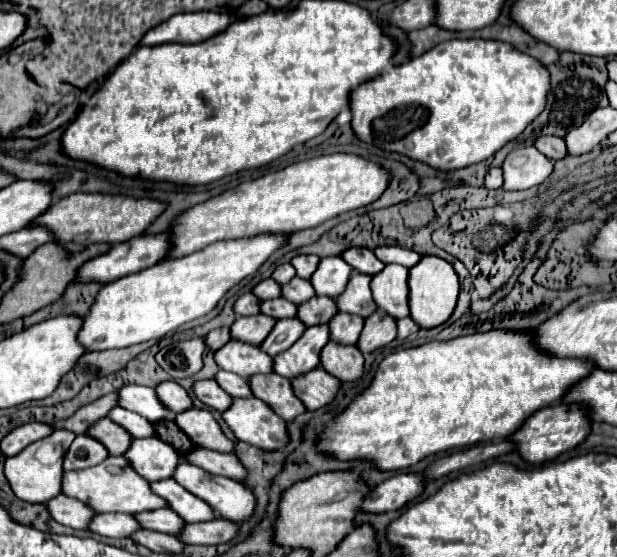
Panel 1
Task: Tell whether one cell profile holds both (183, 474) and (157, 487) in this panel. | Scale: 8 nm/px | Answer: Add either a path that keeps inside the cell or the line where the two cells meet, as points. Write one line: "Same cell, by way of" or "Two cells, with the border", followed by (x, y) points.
Two cells, with the border (172, 478), (178, 485), (181, 485), (181, 488), (192, 493), (193, 496), (199, 497), (202, 501), (206, 501), (217, 515)

